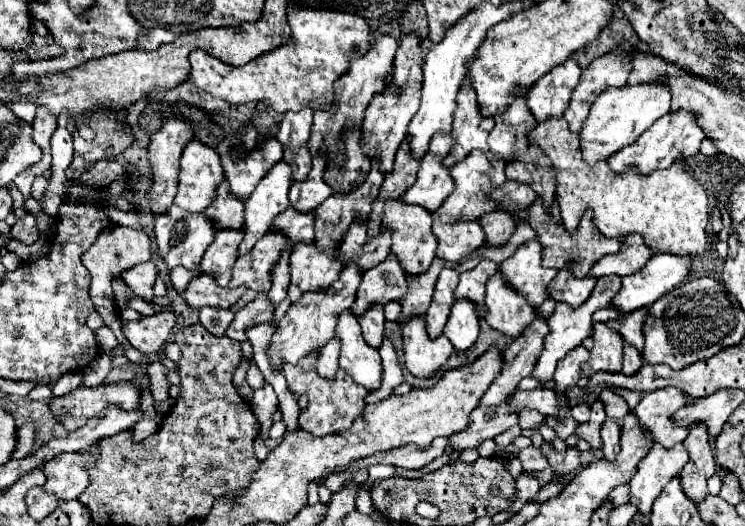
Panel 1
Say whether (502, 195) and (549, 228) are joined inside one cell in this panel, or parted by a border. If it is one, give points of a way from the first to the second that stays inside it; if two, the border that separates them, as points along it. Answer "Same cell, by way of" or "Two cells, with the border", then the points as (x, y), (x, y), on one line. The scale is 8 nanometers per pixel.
Two cells, with the border (516, 215), (519, 211), (525, 210), (529, 205), (532, 205), (532, 202), (536, 200), (537, 197)

